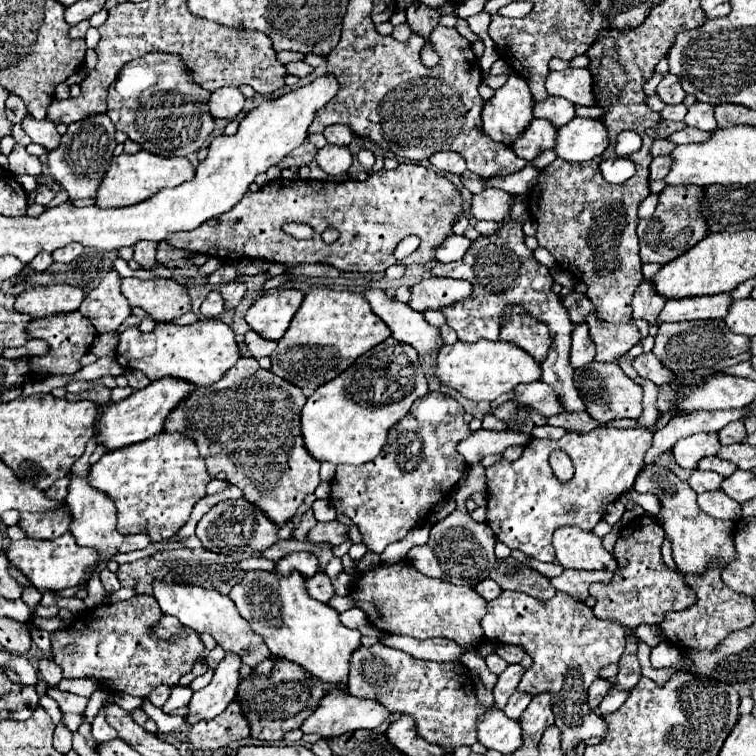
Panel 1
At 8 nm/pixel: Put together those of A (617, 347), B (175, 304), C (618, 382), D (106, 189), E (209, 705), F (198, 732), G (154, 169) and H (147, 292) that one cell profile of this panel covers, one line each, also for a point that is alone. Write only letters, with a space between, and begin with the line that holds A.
A
B H
C
D G
E
F

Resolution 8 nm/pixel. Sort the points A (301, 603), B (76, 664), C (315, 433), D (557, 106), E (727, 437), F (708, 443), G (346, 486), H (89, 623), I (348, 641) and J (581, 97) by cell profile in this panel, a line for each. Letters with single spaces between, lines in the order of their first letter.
A I
B H
C
D
E
F
G
J

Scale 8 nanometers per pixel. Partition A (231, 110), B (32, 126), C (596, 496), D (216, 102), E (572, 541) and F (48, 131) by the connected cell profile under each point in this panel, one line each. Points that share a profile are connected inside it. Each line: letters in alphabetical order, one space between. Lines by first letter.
A D
B F
C
E

